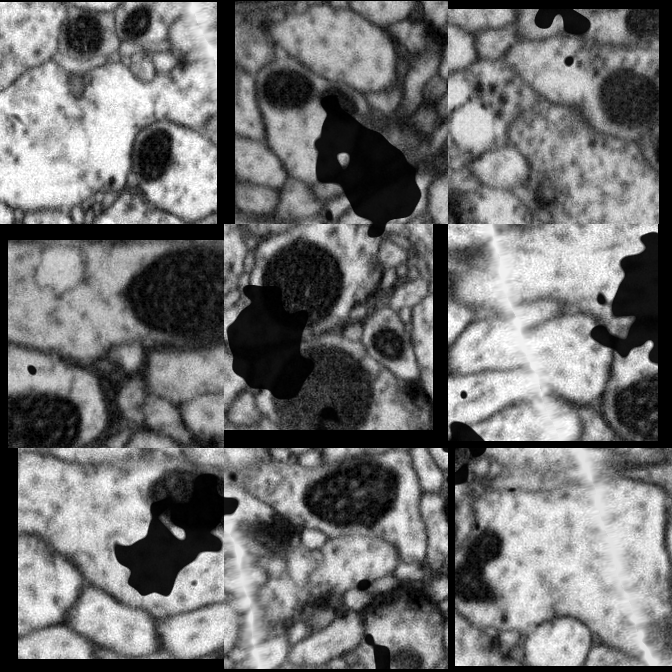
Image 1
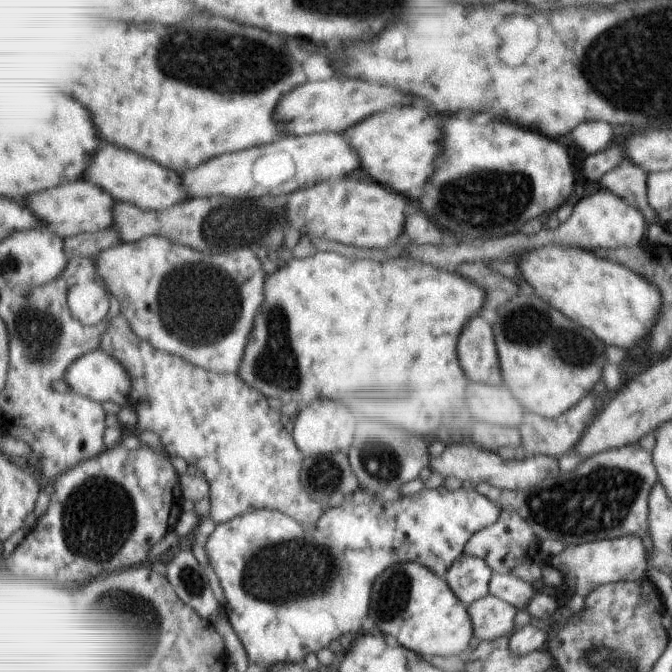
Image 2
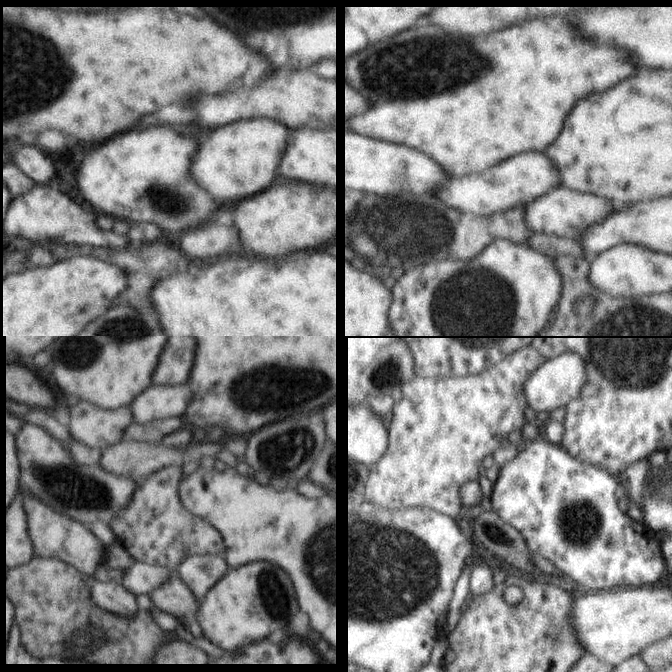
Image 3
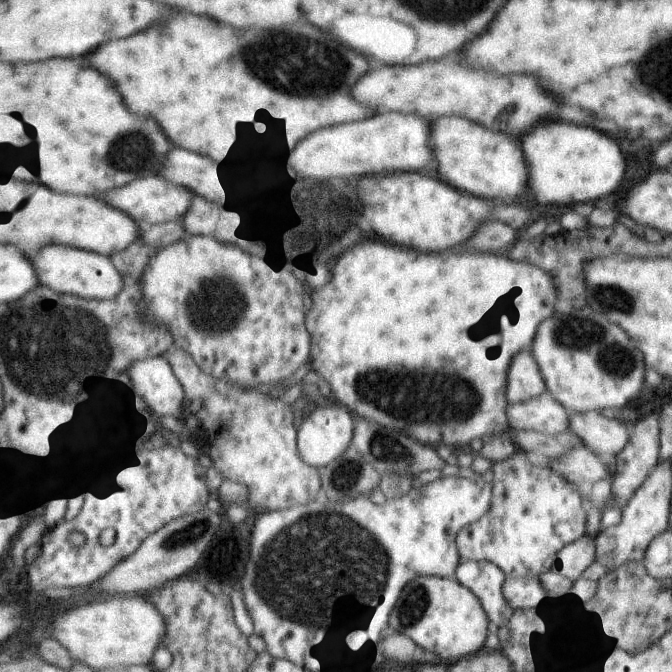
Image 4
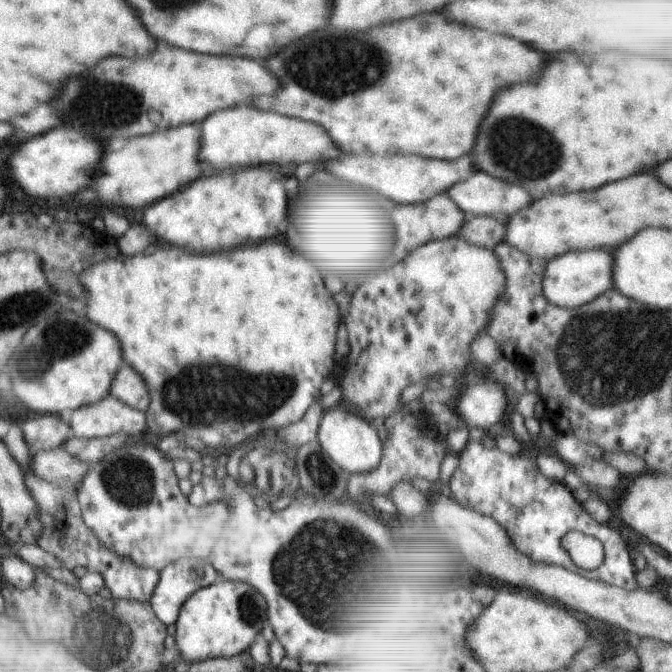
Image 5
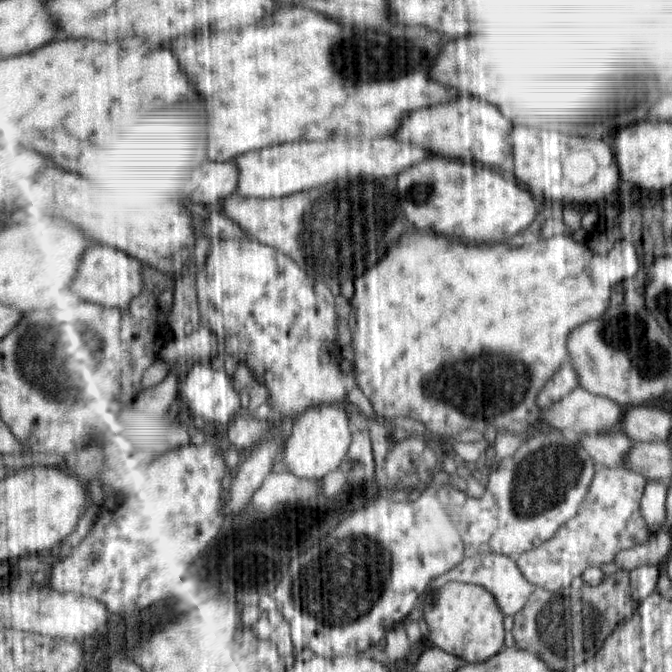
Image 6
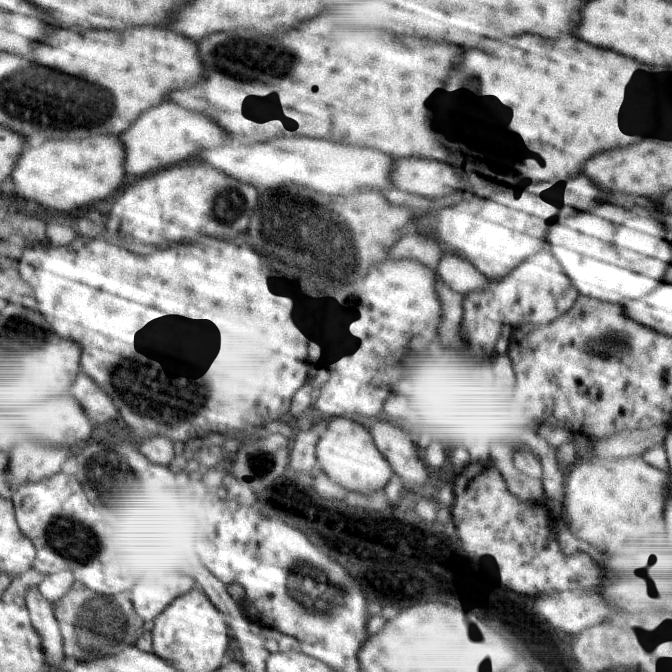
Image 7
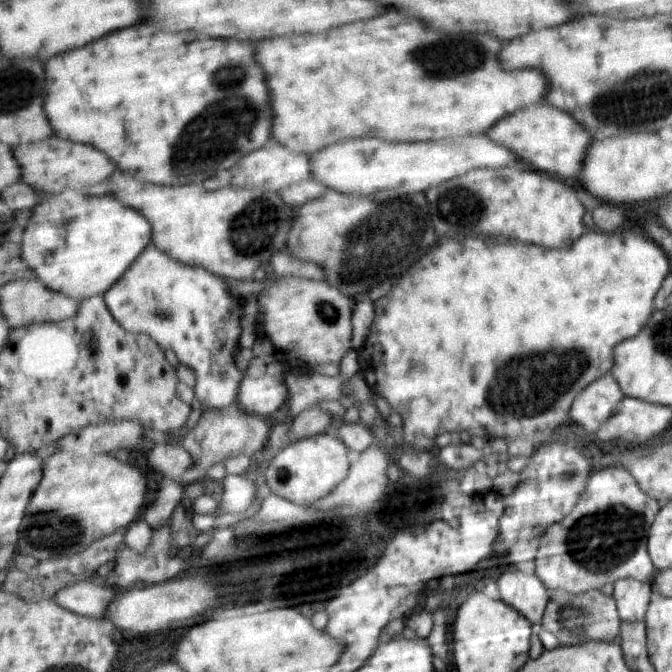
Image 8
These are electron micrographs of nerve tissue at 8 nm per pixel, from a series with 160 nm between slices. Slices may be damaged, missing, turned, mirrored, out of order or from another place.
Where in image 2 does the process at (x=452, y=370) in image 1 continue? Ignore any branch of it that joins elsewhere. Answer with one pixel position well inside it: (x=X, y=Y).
(x=334, y=106)

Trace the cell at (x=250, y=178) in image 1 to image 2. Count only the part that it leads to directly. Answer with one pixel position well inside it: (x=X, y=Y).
(x=493, y=404)

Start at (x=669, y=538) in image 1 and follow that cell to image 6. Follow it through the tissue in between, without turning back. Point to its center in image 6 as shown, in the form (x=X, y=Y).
(x=565, y=381)

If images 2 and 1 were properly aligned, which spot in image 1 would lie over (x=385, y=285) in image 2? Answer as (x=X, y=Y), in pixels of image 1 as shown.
(x=609, y=494)

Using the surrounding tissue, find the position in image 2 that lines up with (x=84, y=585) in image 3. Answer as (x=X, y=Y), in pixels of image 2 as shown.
(x=593, y=593)

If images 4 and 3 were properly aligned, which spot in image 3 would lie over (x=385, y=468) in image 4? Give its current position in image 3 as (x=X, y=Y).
(x=292, y=460)

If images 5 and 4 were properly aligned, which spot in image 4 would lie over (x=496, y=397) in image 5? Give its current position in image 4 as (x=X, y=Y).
(x=175, y=397)

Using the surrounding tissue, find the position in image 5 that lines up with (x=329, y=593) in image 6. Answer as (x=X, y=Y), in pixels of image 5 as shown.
(x=339, y=599)

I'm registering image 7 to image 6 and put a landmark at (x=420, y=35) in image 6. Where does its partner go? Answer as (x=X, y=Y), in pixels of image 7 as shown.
(x=248, y=41)

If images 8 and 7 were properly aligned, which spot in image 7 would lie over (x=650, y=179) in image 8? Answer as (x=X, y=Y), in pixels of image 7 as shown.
(x=21, y=179)

